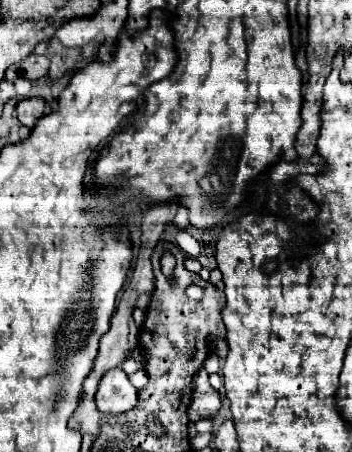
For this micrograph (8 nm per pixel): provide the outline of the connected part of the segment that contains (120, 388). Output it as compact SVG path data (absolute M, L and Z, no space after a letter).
M111 369L107 377L101 377L99 389L95 393L95 403L101 413L119 415L129 411L137 403L137 389L129 383L123 369Z

